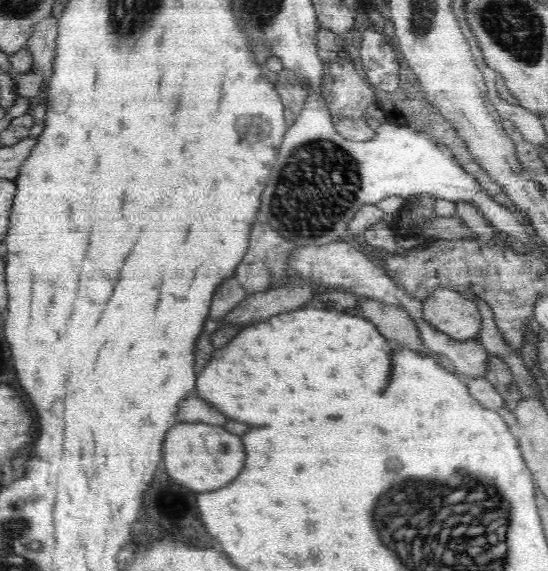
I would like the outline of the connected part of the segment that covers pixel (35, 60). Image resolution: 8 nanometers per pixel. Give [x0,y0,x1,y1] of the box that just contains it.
[28,16,58,78]

